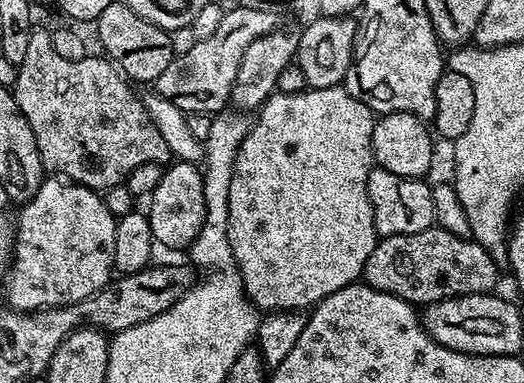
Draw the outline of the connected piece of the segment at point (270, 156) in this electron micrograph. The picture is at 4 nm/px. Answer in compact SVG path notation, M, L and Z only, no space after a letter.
M333 85L323 89L306 87L301 93L275 91L263 103L262 108L257 110L250 130L240 143L240 151L234 160L232 187L228 187L228 243L232 247L236 272L242 279L244 296L255 310L265 311L267 314L306 311L323 301L328 295L355 284L363 276L368 263L368 255L372 255L372 251L378 246L380 240L380 235L374 226L372 203L368 199L366 190L370 170L375 168L372 151L372 131L375 120L374 112L364 103L357 101L342 85Z

